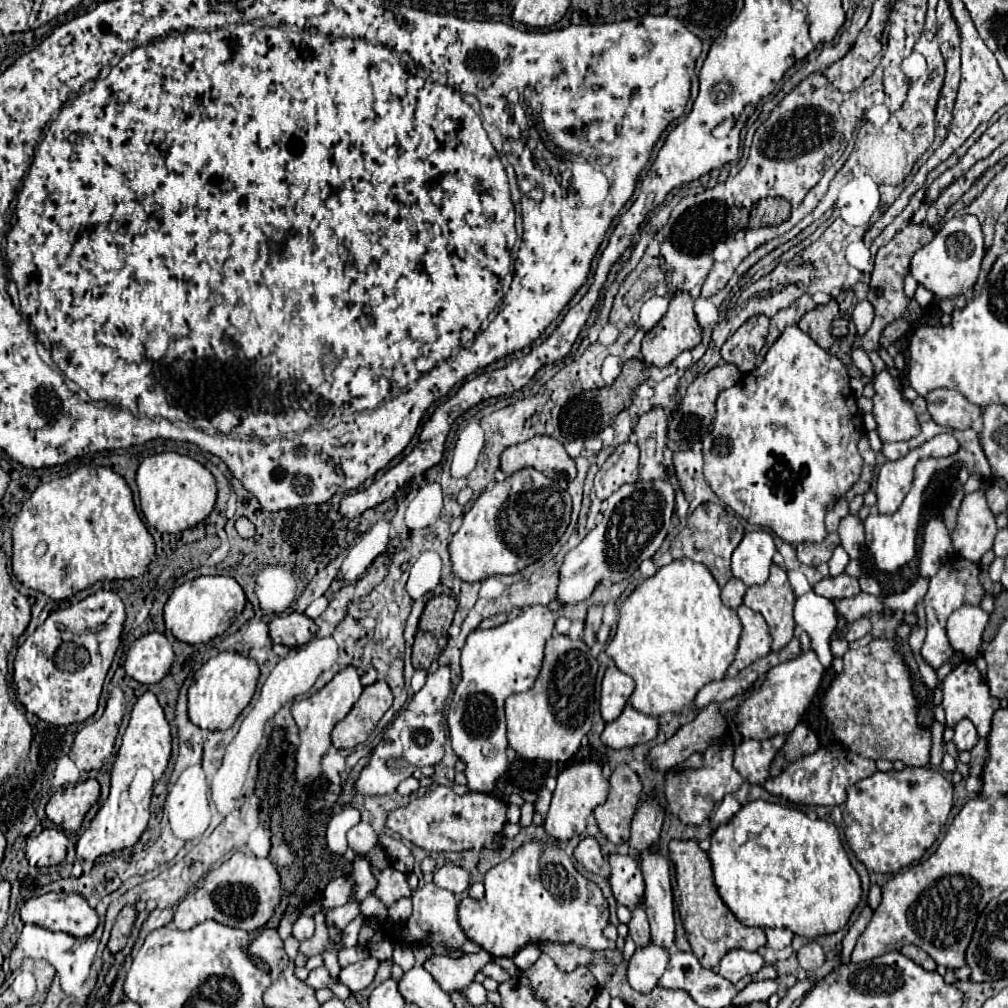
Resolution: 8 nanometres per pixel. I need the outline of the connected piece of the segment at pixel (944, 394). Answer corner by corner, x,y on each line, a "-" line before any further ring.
938,388
926,396
928,412
938,426
952,430
966,430
976,418
980,418
980,408
970,404
960,392

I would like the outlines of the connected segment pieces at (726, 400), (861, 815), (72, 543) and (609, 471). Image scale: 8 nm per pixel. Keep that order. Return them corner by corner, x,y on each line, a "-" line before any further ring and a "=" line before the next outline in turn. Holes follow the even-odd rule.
788,326
778,342
768,350
764,362
744,374
740,382
736,382
732,388
726,388
718,394
716,398
716,418
712,422
712,432
710,432
710,446
704,448
704,476
714,490
714,494
728,504
736,514
740,514
744,520
750,524
762,526
766,530
772,530
778,538
782,538
788,544
800,544
800,542
822,542
826,538
826,528
824,528
824,516
826,510
840,498
844,496
860,478
862,472
862,456
858,452
858,440
864,436
864,426
860,420
860,410
856,408
856,398
852,394
852,388
848,384
848,372
846,366
832,354
824,352
808,334
804,334
798,326
=
904,768
902,772
876,772
850,786
848,800
844,804
844,834
846,842
858,860
872,872
888,872
894,868
890,862
896,860
896,872
922,854
936,842
942,826
952,808
952,784
934,770
928,768
=
78,468
66,478
58,478
38,486
36,492
24,502
12,528
12,548
12,572
22,582
22,586
42,592
44,596
58,602
100,580
142,576
154,556
154,538
142,524
134,508
132,492
122,476
118,476
110,468
-
40,542
48,546
42,558
34,554
34,548
=
632,442
616,446
602,466
602,472
596,474
594,490
600,500
606,500
622,484
638,480
638,446

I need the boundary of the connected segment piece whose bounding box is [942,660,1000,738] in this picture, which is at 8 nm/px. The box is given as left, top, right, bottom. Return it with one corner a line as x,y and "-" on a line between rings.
964,660
958,666
954,666
954,670
944,680
944,702
942,702
942,706
946,710
946,722
950,728
954,728
962,718
968,718
976,726
978,736
986,738
990,734
992,716
1000,708
1000,700
992,698
988,692
988,686
980,682
980,674
978,674
974,662

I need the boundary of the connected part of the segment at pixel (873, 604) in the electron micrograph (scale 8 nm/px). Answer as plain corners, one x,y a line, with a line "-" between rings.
860,592
854,598
832,600
832,604
834,604
836,612
840,612
848,624
852,624
854,620
858,620
858,618
862,618
866,614
884,612
884,604
878,598
874,598
872,594
866,594
866,592

